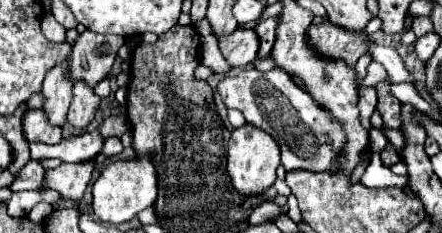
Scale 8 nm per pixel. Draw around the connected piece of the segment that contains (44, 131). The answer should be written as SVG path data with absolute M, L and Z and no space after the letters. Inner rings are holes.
M28 111L22 119L22 131L26 141L30 143L48 143L56 145L62 141L62 131L60 127L48 127L48 119L44 119L44 113L38 111Z

